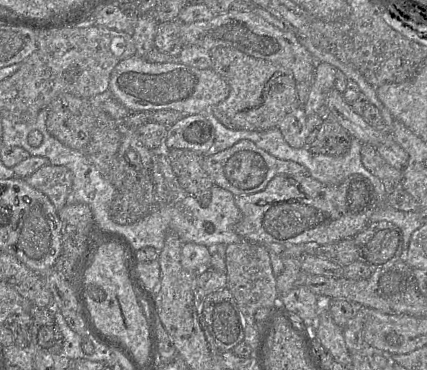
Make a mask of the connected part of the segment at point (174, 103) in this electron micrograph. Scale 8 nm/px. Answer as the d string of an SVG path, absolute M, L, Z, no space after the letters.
M134 55L115 66L110 75L109 91L130 112L170 109L187 116L210 111L228 97L230 87L212 68L198 69L179 62L151 63Z

